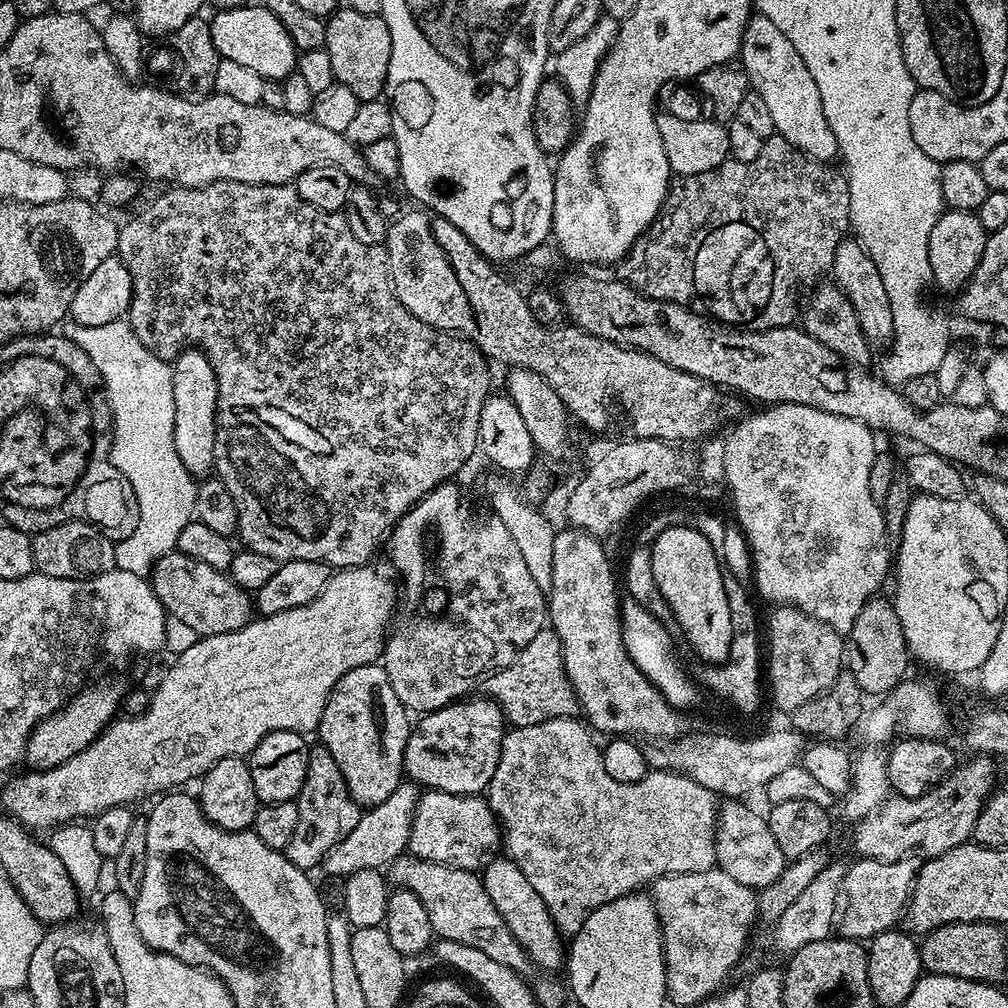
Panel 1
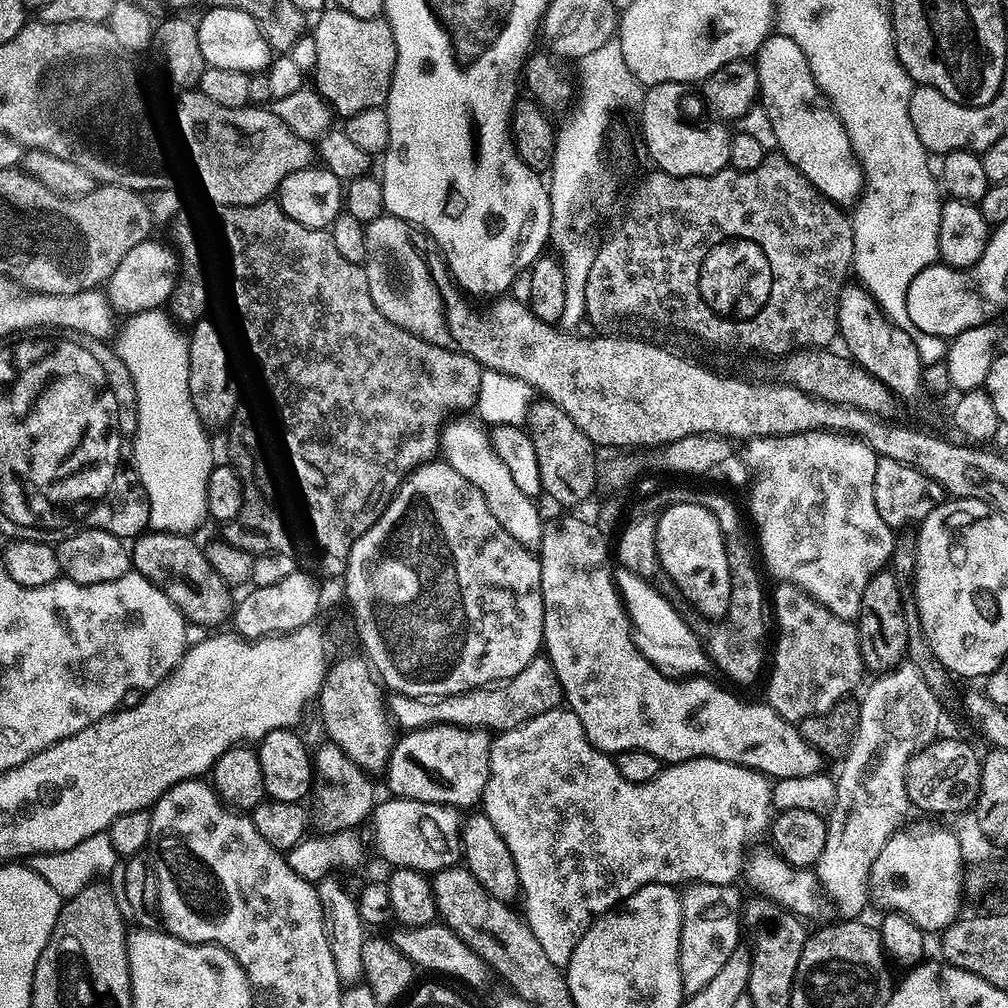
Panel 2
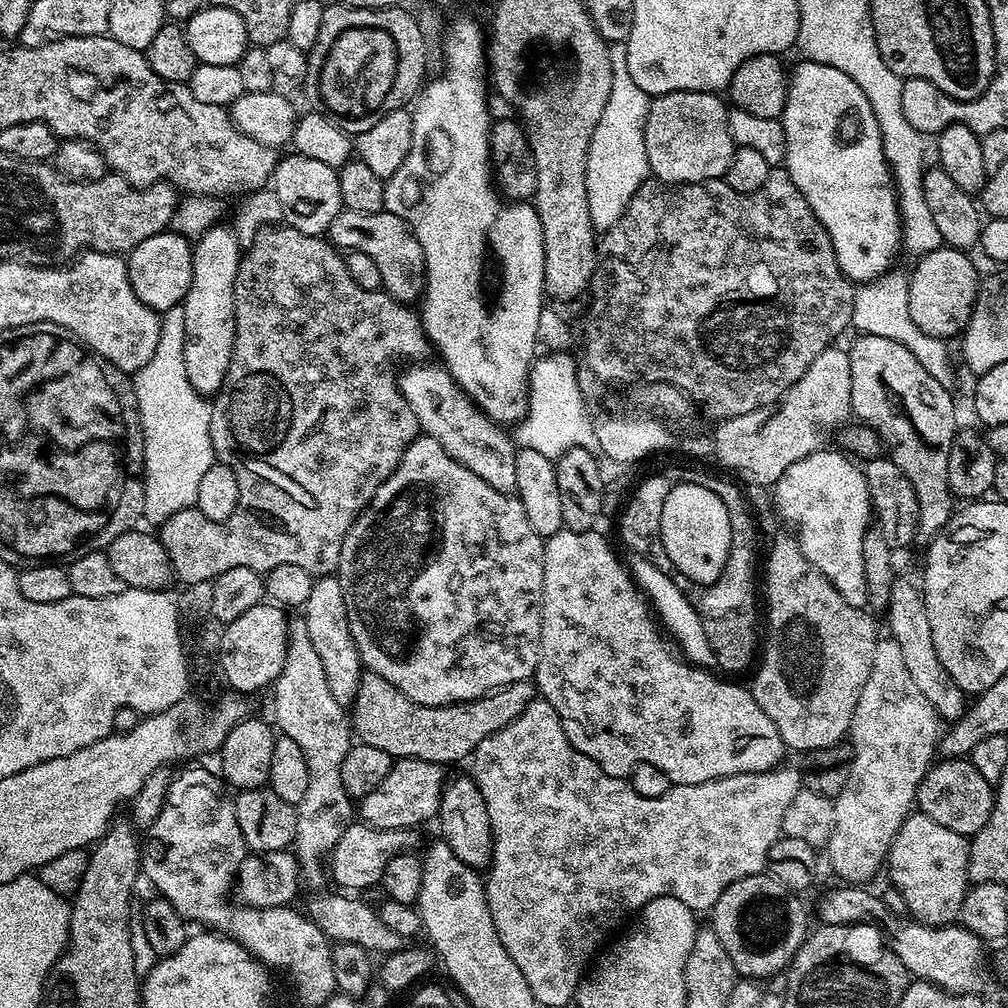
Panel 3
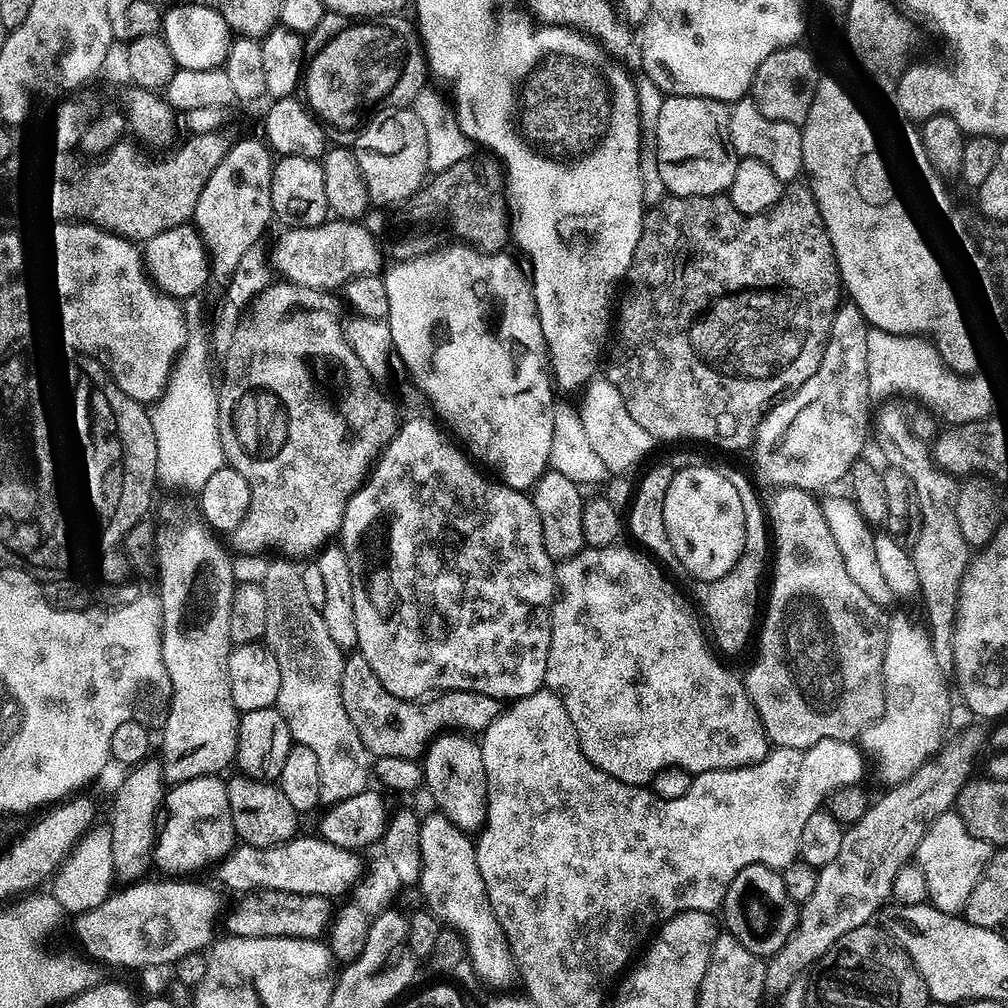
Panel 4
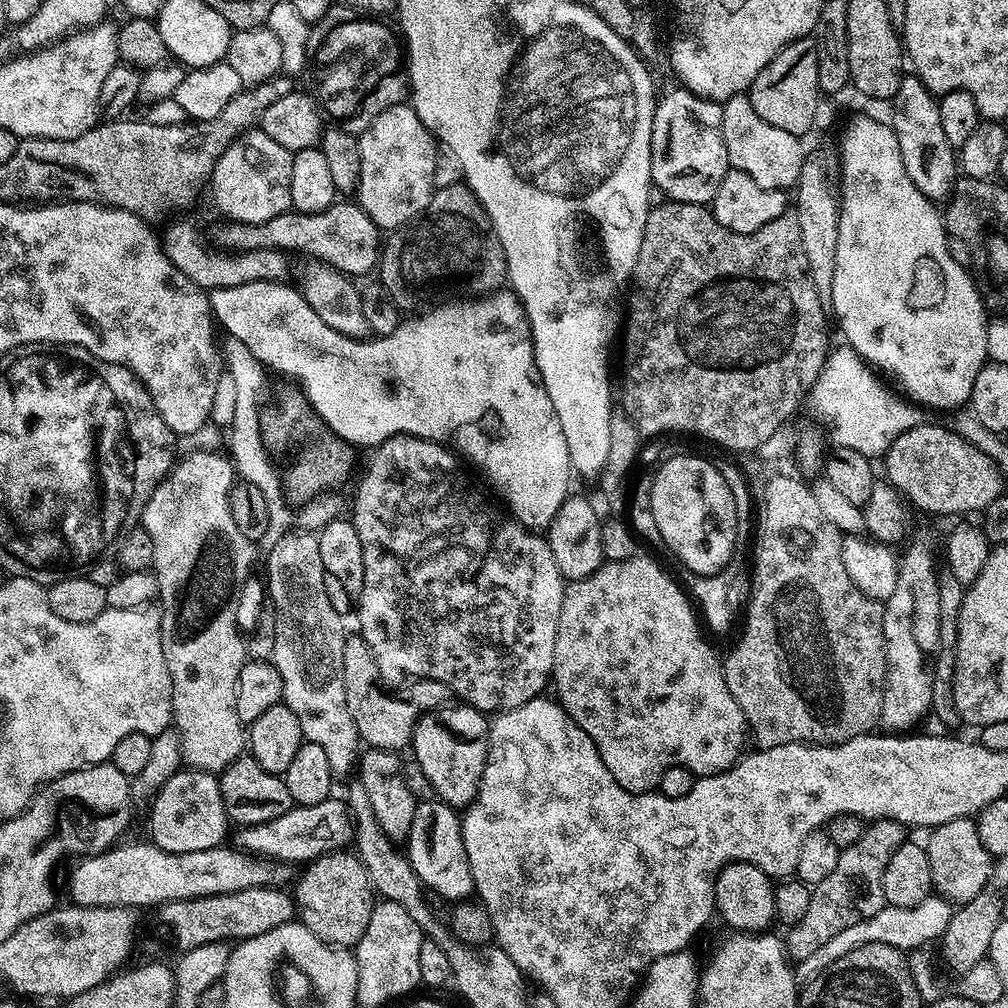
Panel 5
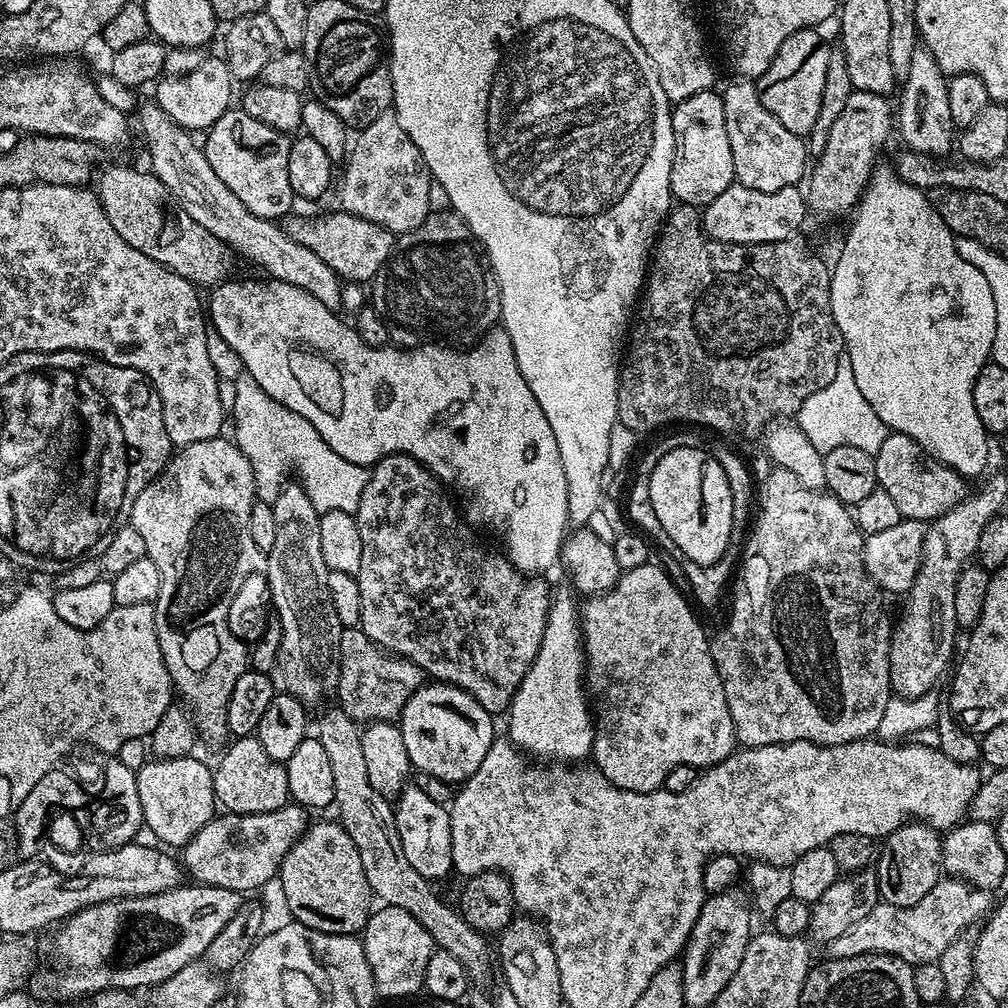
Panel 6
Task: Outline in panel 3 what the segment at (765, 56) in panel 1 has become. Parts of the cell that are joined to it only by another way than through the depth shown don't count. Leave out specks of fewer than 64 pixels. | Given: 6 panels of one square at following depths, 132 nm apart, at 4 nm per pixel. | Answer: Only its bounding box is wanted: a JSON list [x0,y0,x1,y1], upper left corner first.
[779,58,902,282]

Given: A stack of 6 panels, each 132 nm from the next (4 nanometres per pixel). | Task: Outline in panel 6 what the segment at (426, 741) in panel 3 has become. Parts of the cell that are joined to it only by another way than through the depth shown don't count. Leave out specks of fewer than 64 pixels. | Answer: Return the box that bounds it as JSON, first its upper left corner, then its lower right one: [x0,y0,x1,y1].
[335,628,426,726]

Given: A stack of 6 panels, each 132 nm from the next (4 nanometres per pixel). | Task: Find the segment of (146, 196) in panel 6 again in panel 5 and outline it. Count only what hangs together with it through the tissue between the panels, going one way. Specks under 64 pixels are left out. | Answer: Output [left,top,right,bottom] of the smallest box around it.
[162,224,282,290]

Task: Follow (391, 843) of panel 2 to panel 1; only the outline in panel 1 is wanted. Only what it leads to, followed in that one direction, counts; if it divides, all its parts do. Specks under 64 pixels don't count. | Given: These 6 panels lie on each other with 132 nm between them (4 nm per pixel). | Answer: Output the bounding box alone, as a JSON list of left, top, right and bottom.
[407,790,501,872]

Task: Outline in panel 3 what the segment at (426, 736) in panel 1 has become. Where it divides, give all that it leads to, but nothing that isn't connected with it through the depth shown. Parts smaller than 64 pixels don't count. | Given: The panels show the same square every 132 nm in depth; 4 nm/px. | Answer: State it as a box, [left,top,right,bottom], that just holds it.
[358,760,446,828]

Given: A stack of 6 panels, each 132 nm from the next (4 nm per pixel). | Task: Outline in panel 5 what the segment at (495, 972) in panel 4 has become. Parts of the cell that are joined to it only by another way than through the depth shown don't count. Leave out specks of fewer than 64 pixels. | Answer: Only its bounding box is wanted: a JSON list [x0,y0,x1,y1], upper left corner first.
[406,800,474,902]

